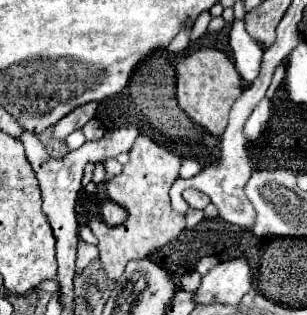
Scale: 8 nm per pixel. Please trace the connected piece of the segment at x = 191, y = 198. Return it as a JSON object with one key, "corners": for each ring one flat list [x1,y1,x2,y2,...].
{"corners":[[194,188,184,190,182,198,186,200,186,204,188,204,190,208,198,208,198,210,204,210,204,208,210,204,210,198,208,198,206,194,202,194,202,192,198,192,198,190,194,190]]}

